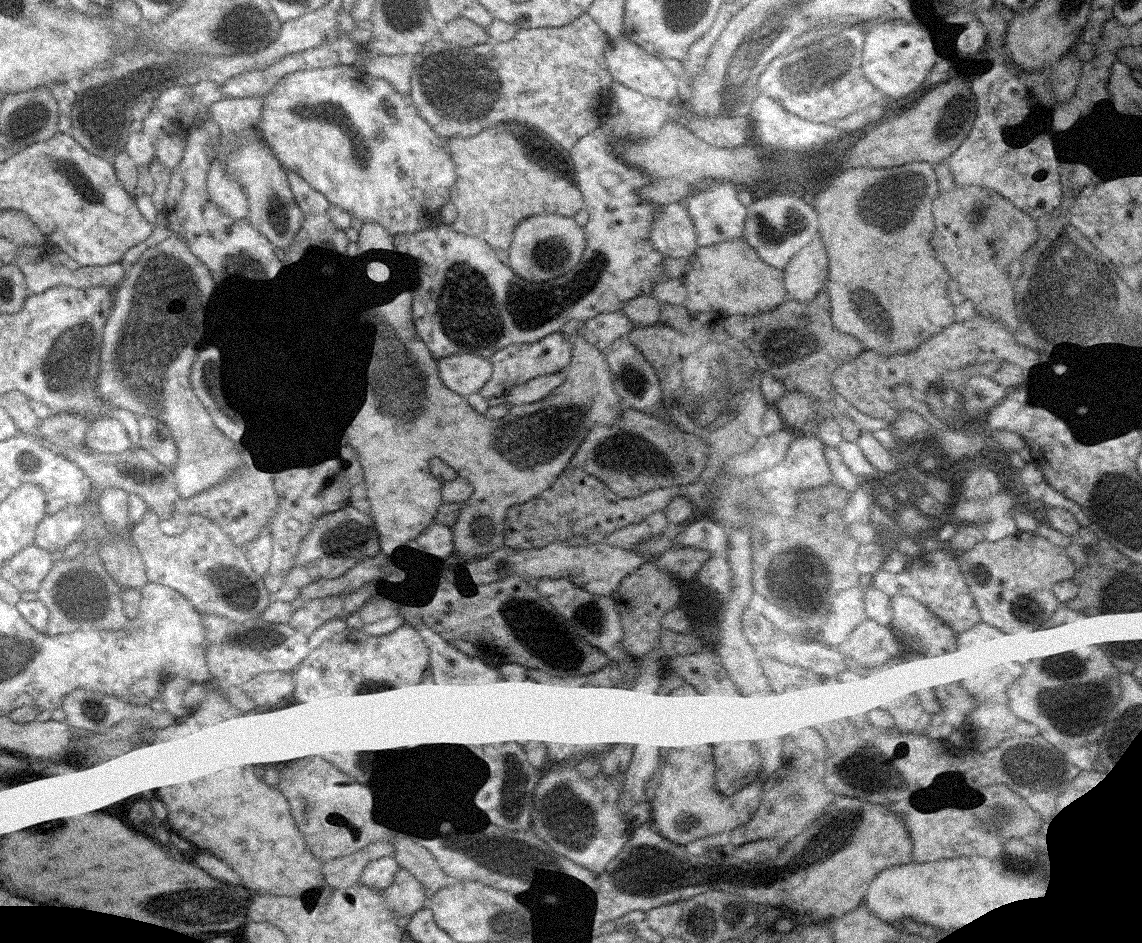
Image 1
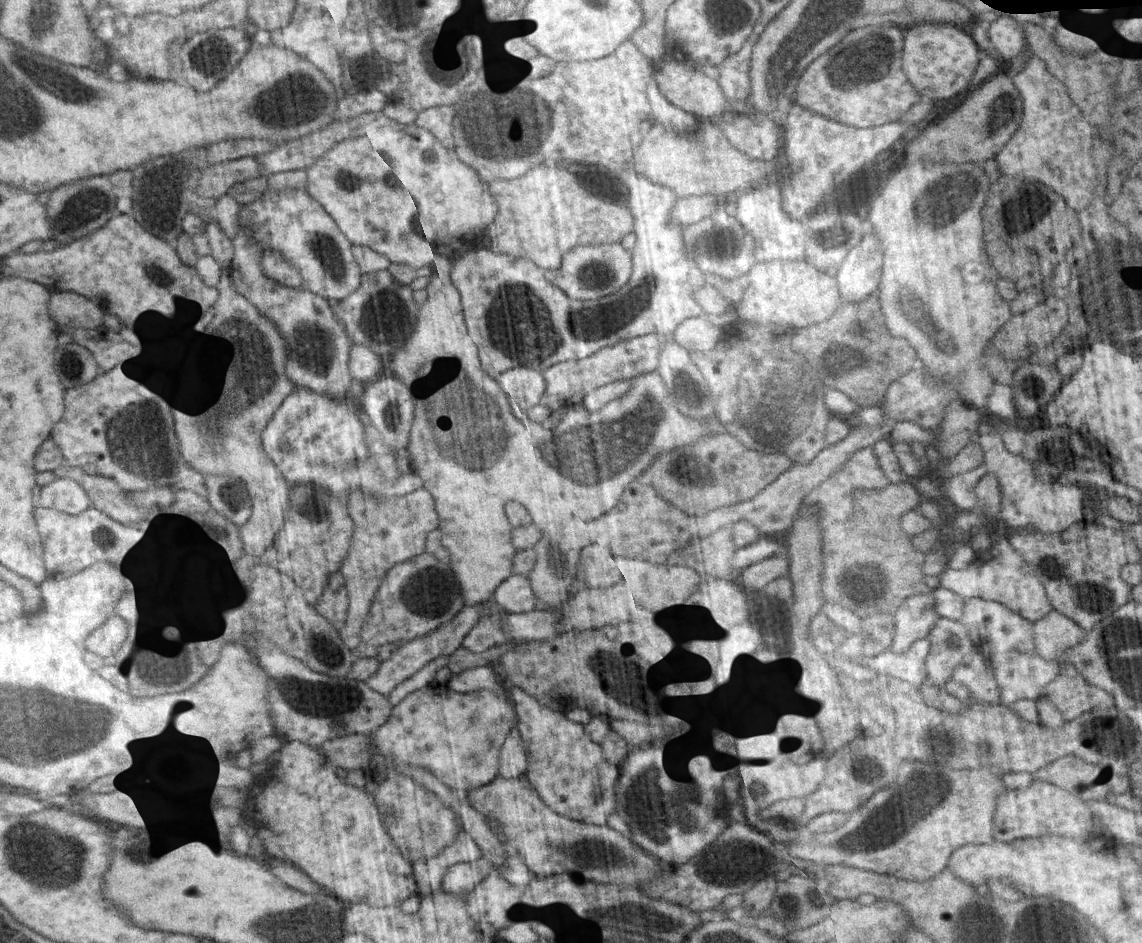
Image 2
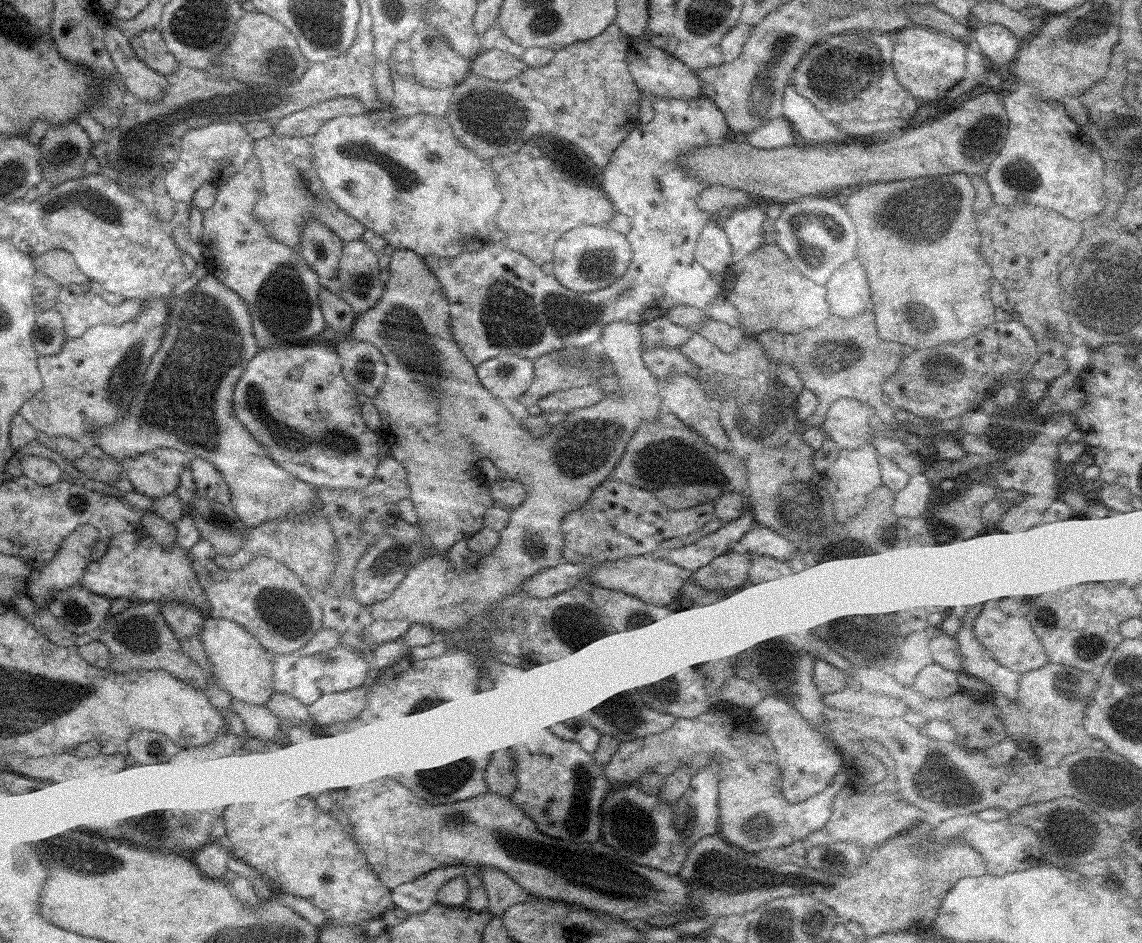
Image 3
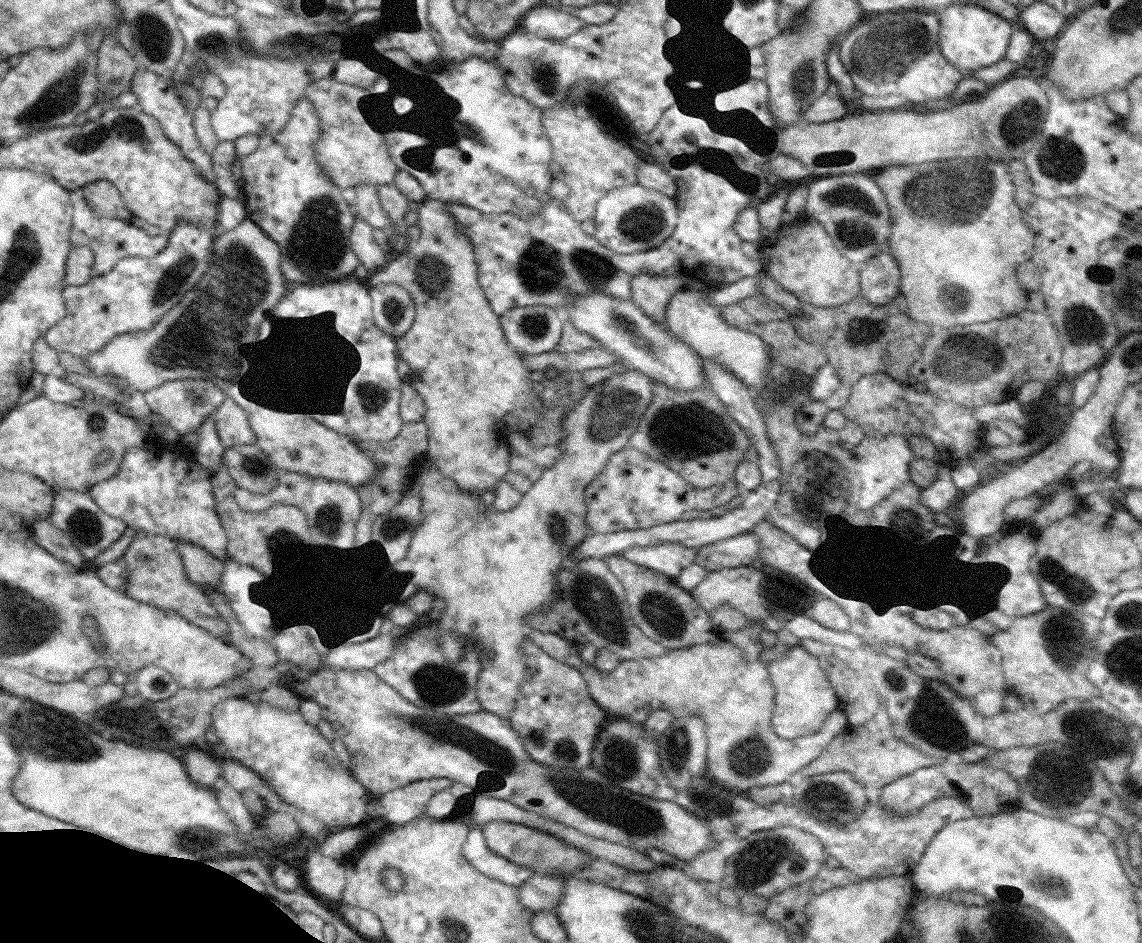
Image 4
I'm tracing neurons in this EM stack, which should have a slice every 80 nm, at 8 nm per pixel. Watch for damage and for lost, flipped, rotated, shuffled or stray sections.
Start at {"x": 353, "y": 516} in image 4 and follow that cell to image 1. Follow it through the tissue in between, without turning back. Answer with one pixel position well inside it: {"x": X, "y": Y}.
{"x": 247, "y": 501}

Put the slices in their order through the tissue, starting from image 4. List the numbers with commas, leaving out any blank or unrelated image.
4, 3, 1, 2

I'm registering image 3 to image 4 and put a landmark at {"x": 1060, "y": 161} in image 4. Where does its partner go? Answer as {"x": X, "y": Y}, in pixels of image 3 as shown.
{"x": 1023, "y": 178}

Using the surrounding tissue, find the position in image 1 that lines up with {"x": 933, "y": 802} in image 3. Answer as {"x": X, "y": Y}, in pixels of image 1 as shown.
{"x": 865, "y": 789}

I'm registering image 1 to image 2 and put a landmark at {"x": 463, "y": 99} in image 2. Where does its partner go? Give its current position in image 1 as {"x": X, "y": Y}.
{"x": 417, "y": 55}

